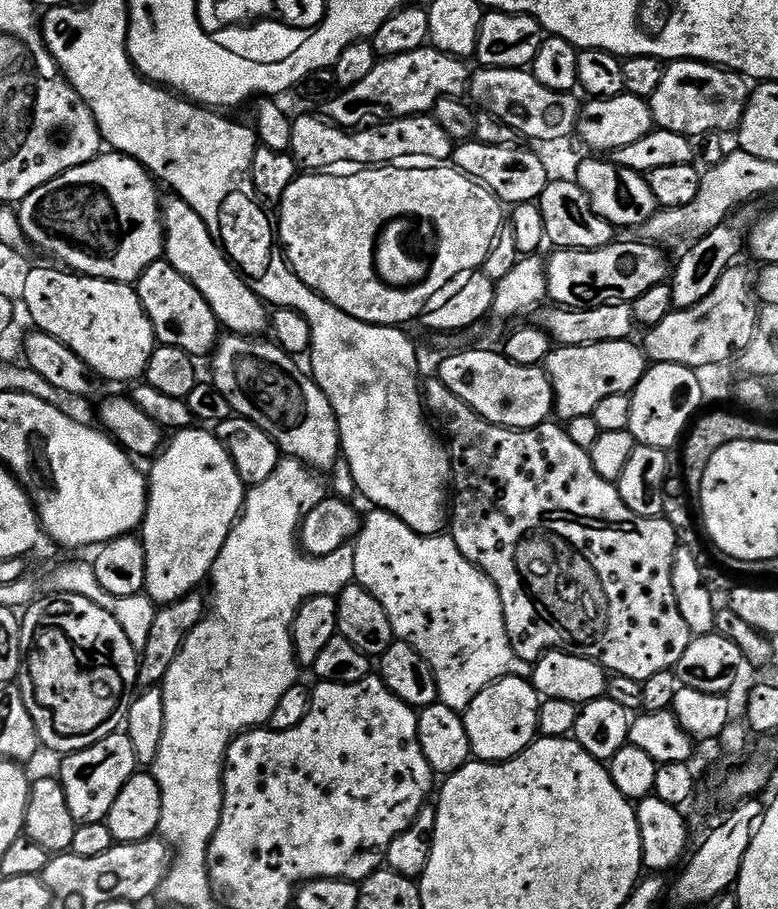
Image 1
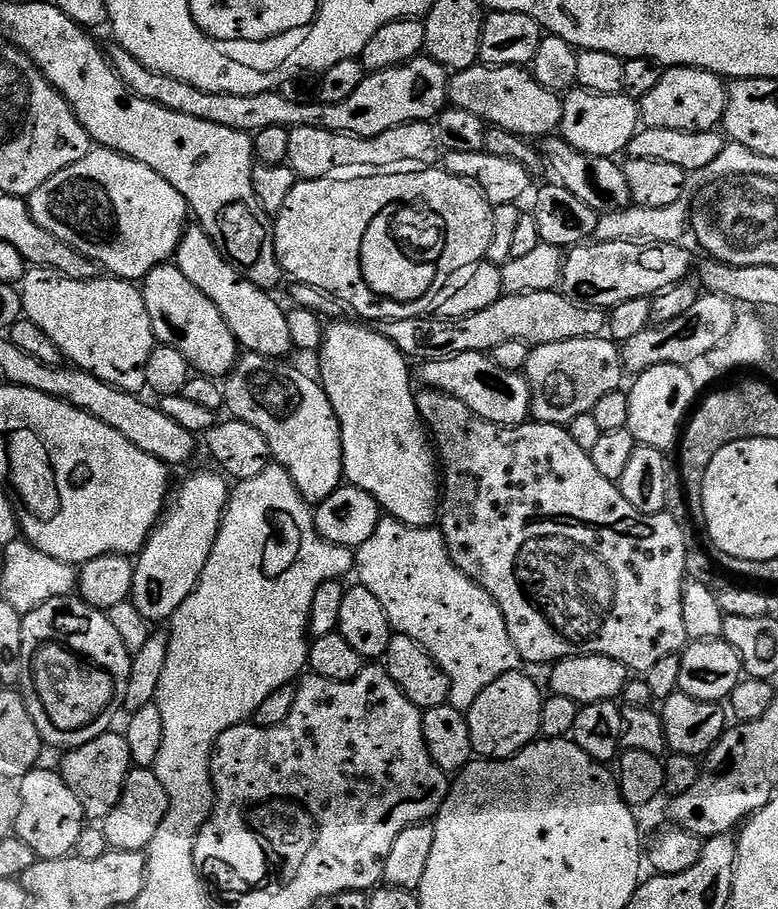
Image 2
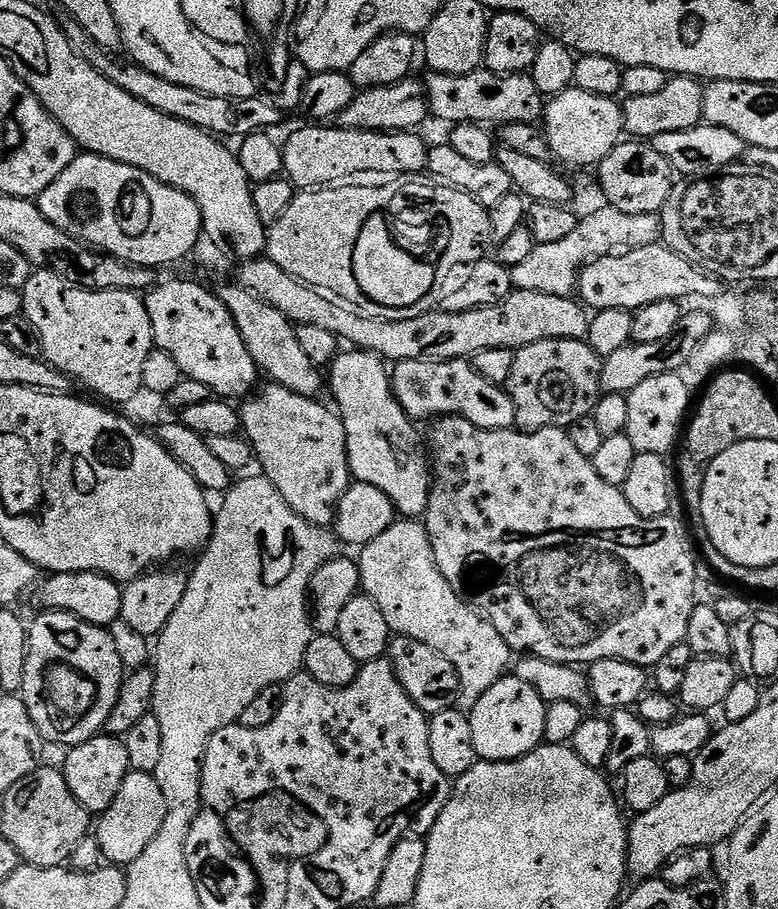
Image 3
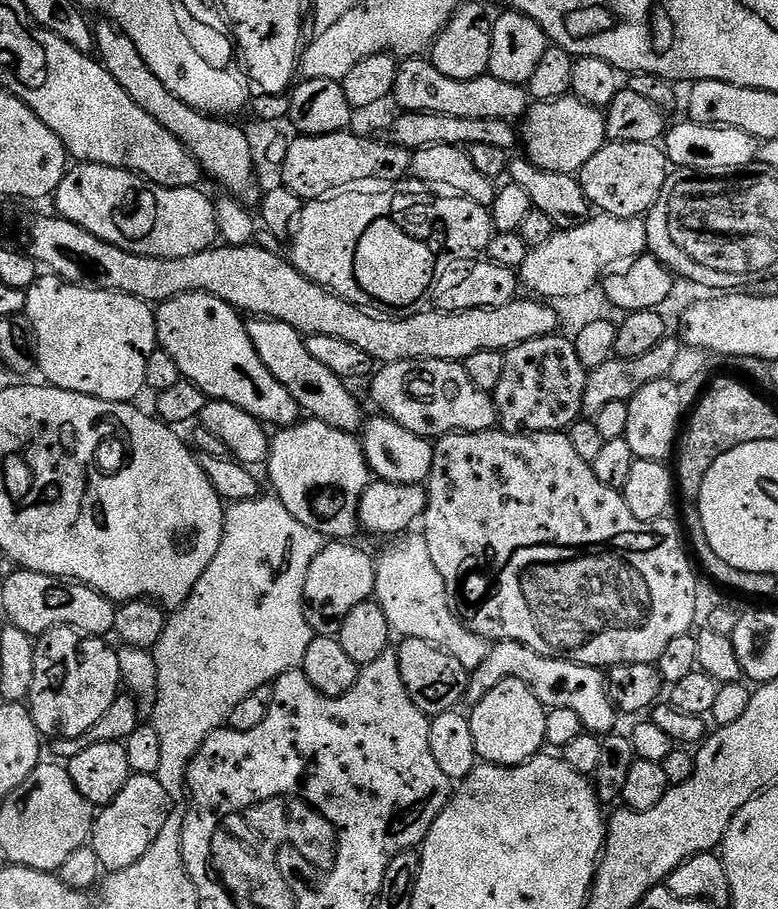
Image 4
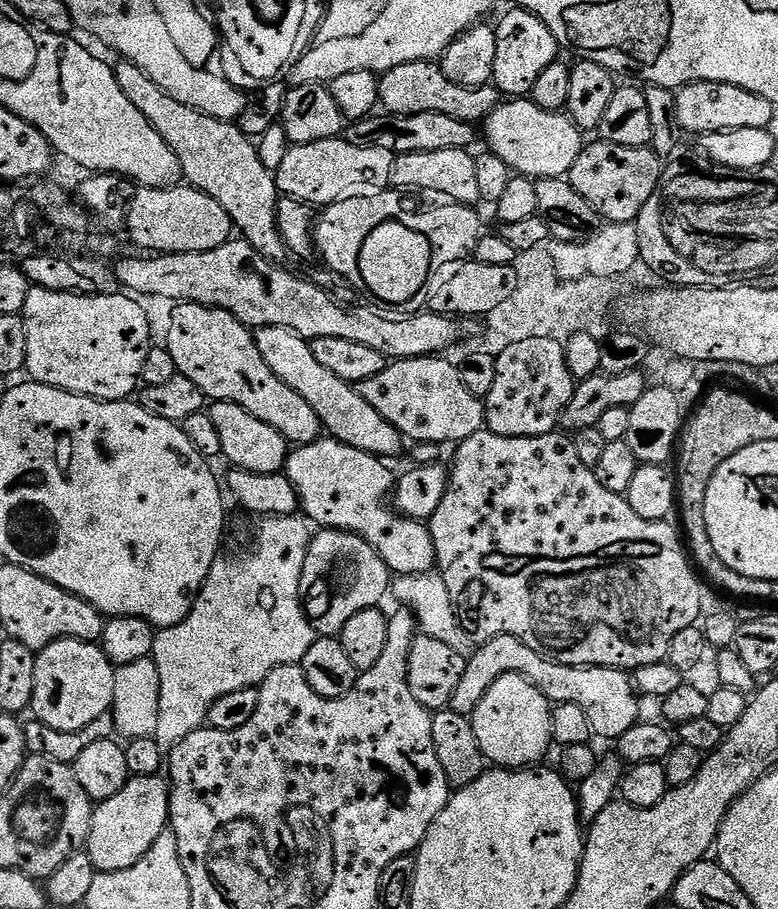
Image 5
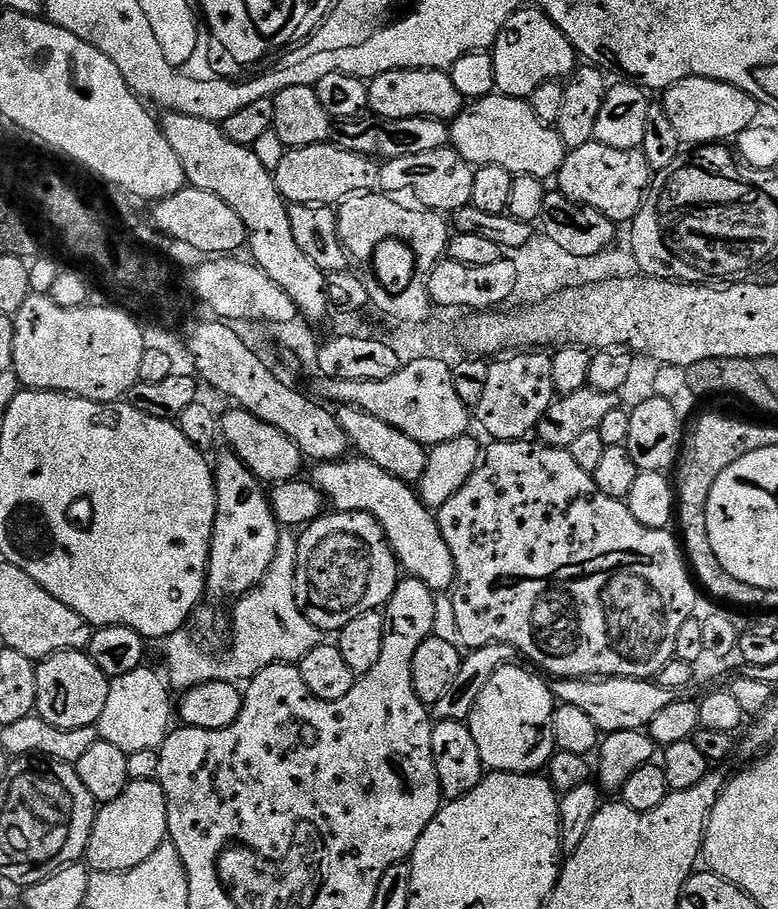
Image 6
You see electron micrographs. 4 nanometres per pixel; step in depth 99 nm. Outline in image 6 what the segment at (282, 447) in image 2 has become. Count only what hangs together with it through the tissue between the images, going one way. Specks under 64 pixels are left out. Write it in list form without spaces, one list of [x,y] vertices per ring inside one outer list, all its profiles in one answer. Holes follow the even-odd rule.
[[[345,458],[342,460],[330,460],[315,465],[316,473],[310,476],[313,484],[324,495],[325,501],[338,512],[365,512],[370,514],[380,523],[386,534],[388,544],[396,556],[396,562],[409,576],[417,576],[426,582],[432,591],[444,594],[451,589],[456,582],[456,567],[454,566],[454,554],[450,552],[450,546],[446,544],[446,538],[442,536],[440,524],[436,520],[436,512],[428,508],[420,501],[417,489],[407,484],[405,480],[394,478],[394,474],[386,474],[382,466],[374,466],[374,462],[363,458]]]

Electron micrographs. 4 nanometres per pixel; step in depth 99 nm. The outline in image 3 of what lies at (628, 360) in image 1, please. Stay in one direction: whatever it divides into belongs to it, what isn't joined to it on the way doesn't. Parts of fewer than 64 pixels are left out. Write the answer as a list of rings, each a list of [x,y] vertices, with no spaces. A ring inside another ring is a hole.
[[[543,340],[534,342],[525,348],[515,349],[514,367],[510,370],[507,382],[508,393],[514,402],[516,428],[522,432],[537,432],[547,428],[567,430],[578,418],[592,415],[594,406],[599,402],[604,387],[602,386],[602,357],[584,340]]]

